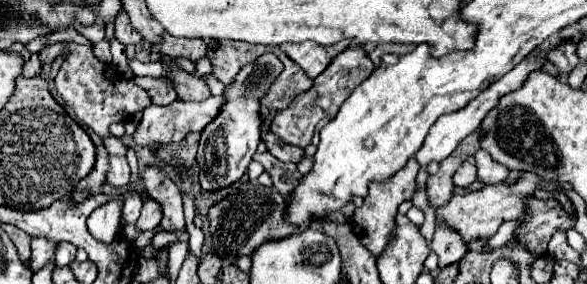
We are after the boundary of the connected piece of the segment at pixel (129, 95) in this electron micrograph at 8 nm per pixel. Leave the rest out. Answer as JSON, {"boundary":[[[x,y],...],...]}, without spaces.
{"boundary":[[[69,43],[69,55],[55,77],[55,89],[57,95],[63,99],[63,103],[69,105],[69,109],[73,109],[73,113],[87,127],[91,127],[99,137],[103,137],[105,147],[110,154],[126,156],[127,148],[120,139],[109,133],[109,125],[115,121],[123,121],[133,113],[143,111],[147,105],[151,105],[151,97],[145,89],[141,89],[133,81],[121,77],[115,79],[115,69],[111,65],[101,63],[93,55],[91,47],[77,43]]]}

